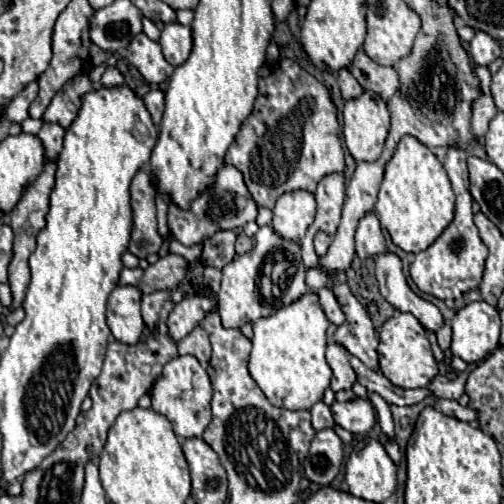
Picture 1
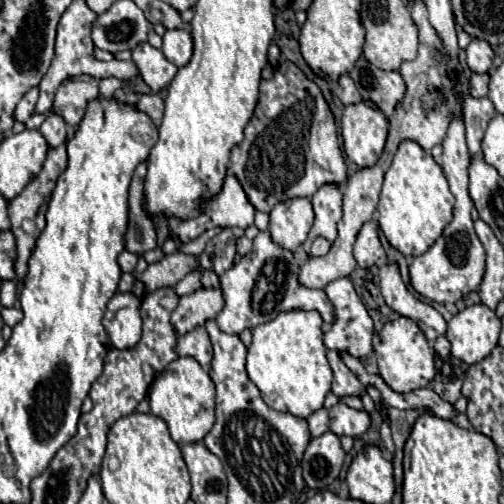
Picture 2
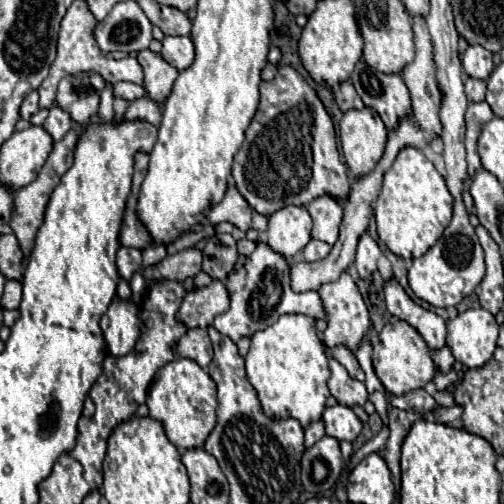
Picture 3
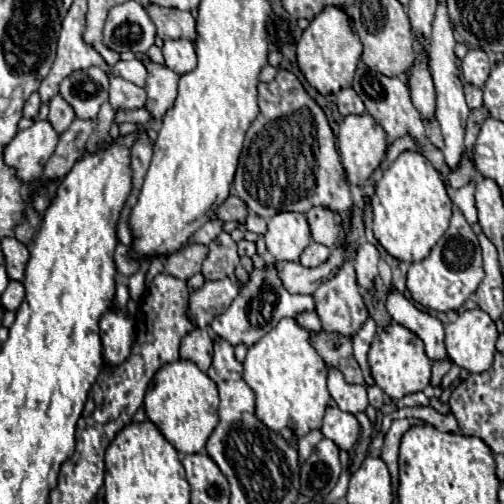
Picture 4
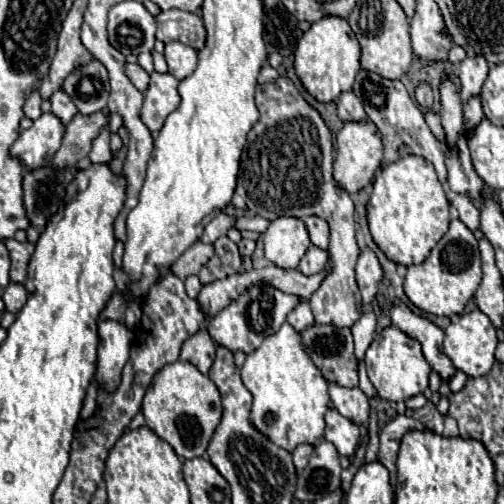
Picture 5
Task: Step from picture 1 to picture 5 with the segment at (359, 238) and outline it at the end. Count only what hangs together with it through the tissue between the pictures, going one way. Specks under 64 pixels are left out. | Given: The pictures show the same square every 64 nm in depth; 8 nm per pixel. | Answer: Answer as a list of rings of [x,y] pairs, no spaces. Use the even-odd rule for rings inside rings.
[[[362,248],[356,262],[356,282],[362,292],[364,304],[370,304],[376,296],[376,288],[382,280],[382,266],[370,248]]]

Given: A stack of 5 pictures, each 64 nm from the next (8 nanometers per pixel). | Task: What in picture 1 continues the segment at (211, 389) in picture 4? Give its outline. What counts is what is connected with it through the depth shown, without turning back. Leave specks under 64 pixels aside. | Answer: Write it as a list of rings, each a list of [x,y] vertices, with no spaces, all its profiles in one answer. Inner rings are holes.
[[[178,356],[170,360],[156,384],[152,386],[152,408],[164,414],[172,424],[178,438],[194,438],[202,436],[204,428],[210,424],[210,400],[212,400],[212,384],[208,380],[206,370],[194,356]]]

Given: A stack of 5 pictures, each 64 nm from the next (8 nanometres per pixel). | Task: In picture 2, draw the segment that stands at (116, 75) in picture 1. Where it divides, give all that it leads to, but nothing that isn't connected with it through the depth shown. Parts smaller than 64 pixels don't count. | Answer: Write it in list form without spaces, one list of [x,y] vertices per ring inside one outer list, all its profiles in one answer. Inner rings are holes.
[[[102,78],[100,80],[100,94],[104,94],[104,96],[112,96],[114,94],[114,90],[118,90],[118,88],[122,88],[126,82],[124,80],[118,80],[118,78]]]

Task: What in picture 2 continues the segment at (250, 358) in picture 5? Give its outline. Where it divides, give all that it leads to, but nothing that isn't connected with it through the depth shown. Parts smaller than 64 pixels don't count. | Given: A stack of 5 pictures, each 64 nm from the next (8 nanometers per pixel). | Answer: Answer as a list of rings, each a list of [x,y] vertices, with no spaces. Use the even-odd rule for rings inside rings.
[[[288,310],[252,330],[246,370],[268,406],[302,418],[322,408],[332,382],[332,368],[326,360],[328,348],[324,348],[322,340],[322,324],[324,320],[316,310]]]

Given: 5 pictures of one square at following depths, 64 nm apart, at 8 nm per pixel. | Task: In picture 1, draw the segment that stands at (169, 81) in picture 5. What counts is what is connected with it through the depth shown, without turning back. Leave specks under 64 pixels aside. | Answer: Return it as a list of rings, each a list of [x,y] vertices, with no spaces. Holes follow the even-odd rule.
[[[144,32],[132,38],[130,46],[126,48],[126,58],[130,64],[134,64],[140,70],[146,82],[152,82],[152,84],[164,82],[174,70],[174,66],[170,66],[164,60],[160,52],[160,44],[156,40],[150,40]]]

